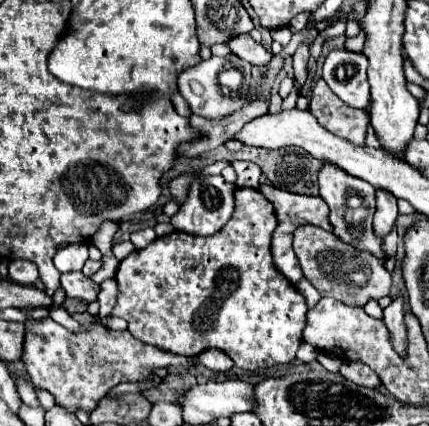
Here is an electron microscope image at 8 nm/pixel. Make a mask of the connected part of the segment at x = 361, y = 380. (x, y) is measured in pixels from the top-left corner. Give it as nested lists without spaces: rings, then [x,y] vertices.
[[[345,361],[341,365],[341,371],[339,371],[345,379],[353,381],[355,385],[361,385],[361,387],[379,387],[381,381],[377,377],[377,373],[373,373],[367,365],[363,363],[353,363],[353,361]]]

